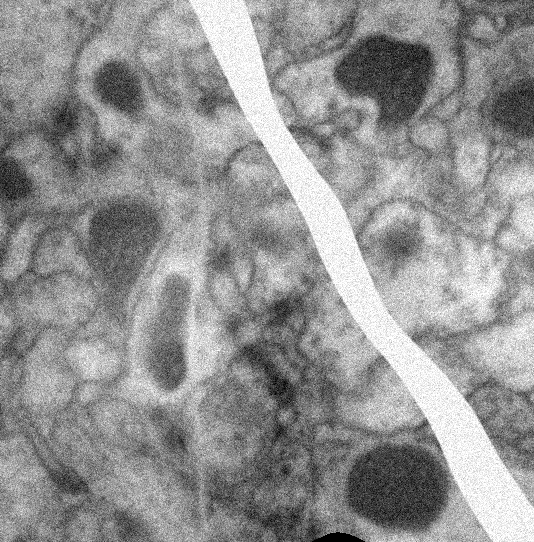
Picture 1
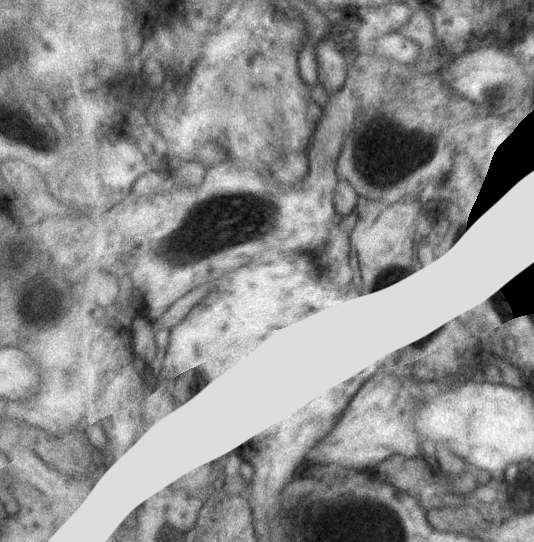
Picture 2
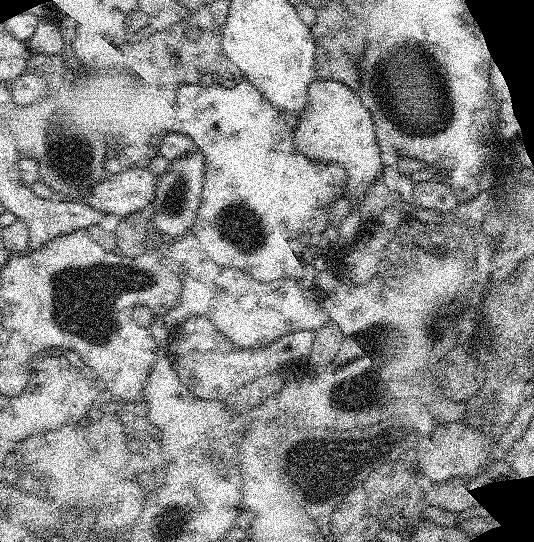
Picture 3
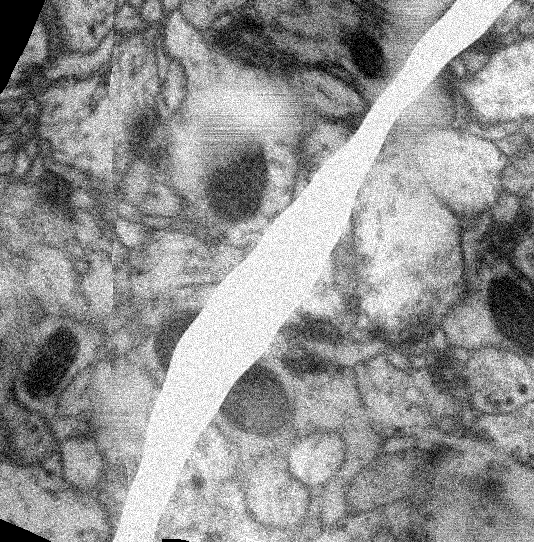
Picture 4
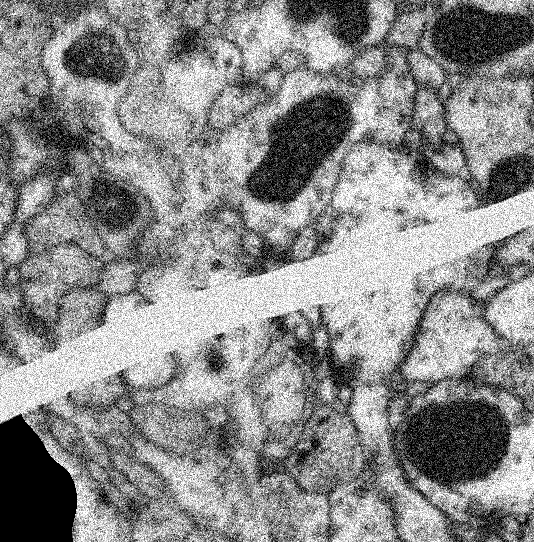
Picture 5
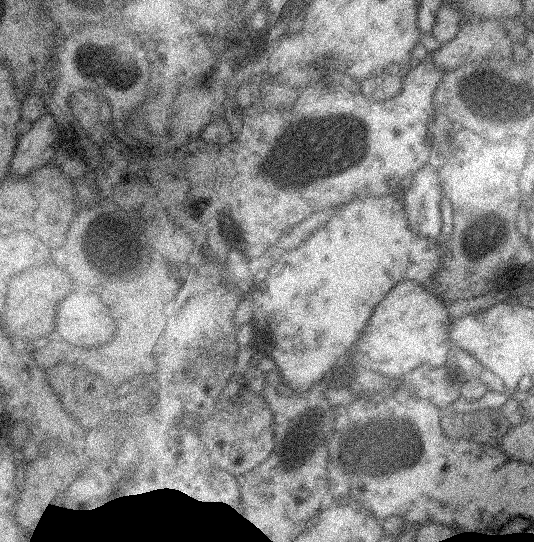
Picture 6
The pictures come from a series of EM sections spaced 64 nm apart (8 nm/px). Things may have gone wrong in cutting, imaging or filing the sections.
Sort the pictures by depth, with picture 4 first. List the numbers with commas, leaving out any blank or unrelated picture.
4, 6, 2, 5, 1, 3

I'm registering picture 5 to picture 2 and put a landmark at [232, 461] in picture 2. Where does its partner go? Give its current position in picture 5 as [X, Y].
[325, 383]

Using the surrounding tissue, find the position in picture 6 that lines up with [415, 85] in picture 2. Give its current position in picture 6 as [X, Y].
[521, 40]

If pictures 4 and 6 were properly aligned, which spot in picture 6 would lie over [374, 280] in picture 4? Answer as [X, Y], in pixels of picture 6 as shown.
[294, 268]

